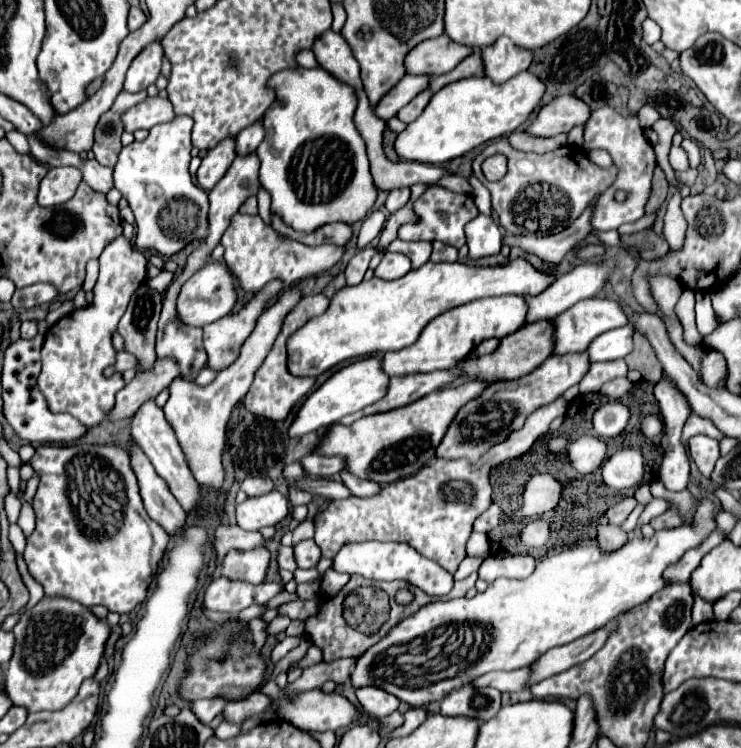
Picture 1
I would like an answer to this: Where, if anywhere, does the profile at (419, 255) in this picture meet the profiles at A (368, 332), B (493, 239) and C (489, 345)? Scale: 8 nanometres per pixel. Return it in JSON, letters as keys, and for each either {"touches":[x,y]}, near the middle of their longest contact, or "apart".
{"A":{"touches":[420,265]},"B":"apart","C":"apart"}

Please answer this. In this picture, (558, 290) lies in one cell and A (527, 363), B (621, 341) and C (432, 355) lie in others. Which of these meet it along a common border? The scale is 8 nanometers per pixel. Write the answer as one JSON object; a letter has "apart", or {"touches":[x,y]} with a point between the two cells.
{"A":{"touches":[538,320]},"B":"apart","C":{"touches":[527,308]}}

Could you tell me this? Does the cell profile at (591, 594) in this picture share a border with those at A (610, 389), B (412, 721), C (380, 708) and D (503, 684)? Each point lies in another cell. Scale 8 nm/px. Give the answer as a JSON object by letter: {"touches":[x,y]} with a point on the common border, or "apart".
{"A":"apart","B":{"touches":[419,706]},"C":{"touches":[381,689]},"D":{"touches":[497,670]}}

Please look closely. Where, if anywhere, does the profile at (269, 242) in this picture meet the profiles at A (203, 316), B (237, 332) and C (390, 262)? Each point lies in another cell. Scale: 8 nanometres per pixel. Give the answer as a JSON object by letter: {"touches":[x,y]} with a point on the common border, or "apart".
{"A":{"touches":[230,272]},"B":{"touches":[269,282]},"C":"apart"}

